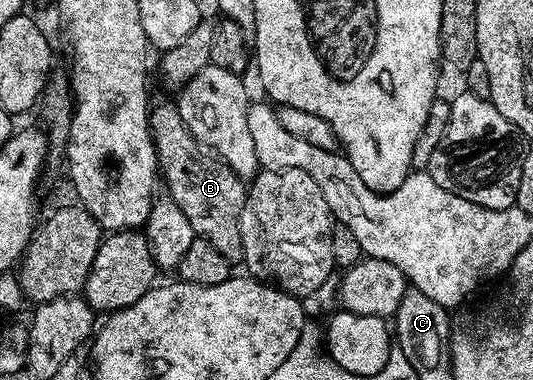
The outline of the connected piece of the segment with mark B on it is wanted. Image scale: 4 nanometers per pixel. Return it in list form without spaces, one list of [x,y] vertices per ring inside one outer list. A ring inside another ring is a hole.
[[[174,102],[159,103],[150,108],[151,137],[159,154],[161,177],[167,183],[171,199],[181,205],[181,211],[193,225],[196,236],[208,239],[225,258],[239,261],[243,258],[241,241],[241,209],[245,209],[248,184],[240,179],[224,159],[207,150],[193,137],[181,121],[181,113]]]

